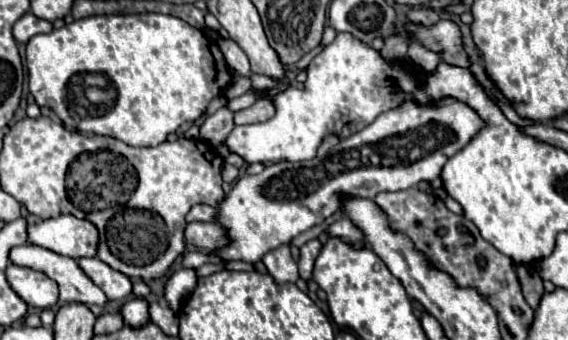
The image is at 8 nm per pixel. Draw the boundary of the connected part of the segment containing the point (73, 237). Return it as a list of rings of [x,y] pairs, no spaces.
[[[71,214],[41,220],[27,226],[29,242],[53,250],[73,260],[95,256],[99,246],[99,232],[89,220],[79,220]]]

